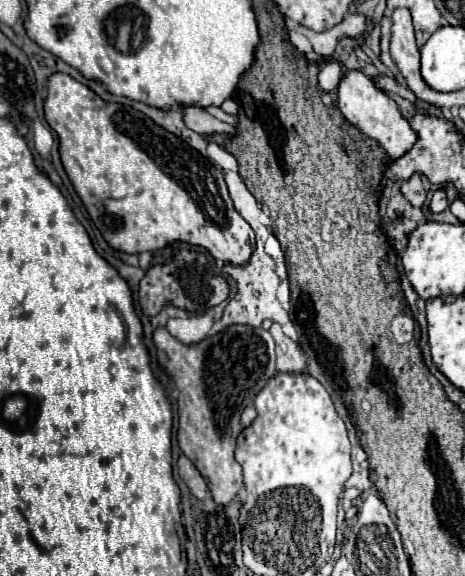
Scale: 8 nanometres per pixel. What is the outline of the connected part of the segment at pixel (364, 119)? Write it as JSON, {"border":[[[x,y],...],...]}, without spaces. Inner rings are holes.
{"border":[[[348,71],[344,79],[340,81],[338,109],[352,125],[356,125],[370,139],[374,139],[388,153],[392,161],[402,157],[416,143],[416,133],[410,127],[410,123],[402,117],[402,113],[398,111],[398,105],[394,103],[394,99],[390,99],[382,89],[378,89],[372,83],[372,79],[368,79],[362,71]]]}

